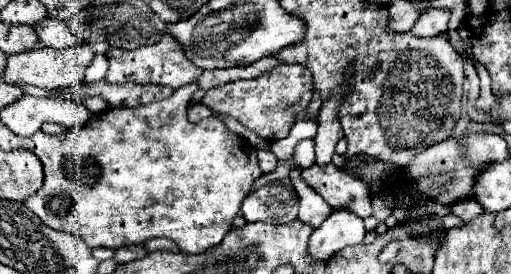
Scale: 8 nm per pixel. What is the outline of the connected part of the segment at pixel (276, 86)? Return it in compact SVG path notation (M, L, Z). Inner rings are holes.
M281 63L257 79L251 81L231 81L219 87L213 87L205 93L203 103L211 107L213 111L225 113L235 117L239 123L243 123L247 129L255 131L257 135L277 141L285 139L295 125L295 117L309 105L313 97L313 75L303 65L287 65Z

